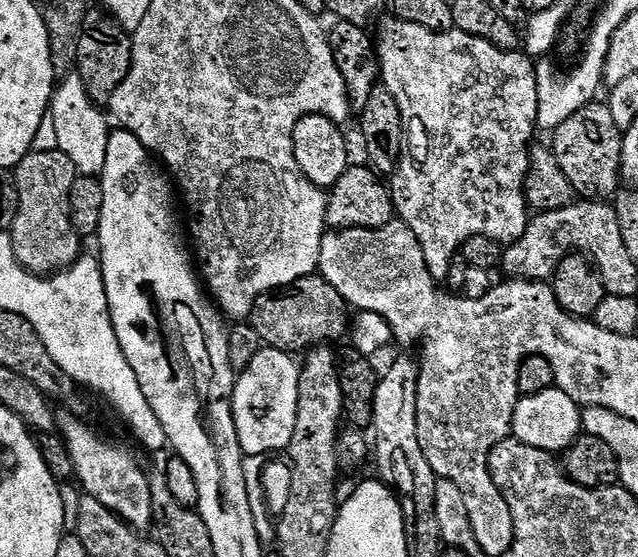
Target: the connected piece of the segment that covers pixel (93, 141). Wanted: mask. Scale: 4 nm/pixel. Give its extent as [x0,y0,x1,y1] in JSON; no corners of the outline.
[49,71,111,177]

